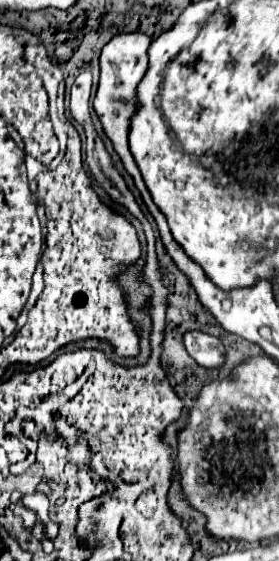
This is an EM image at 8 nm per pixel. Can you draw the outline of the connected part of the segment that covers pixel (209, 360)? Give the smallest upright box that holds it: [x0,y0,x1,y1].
[184,331,226,369]

